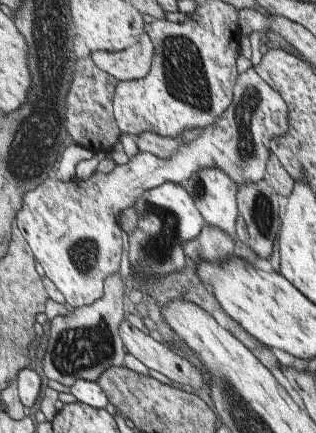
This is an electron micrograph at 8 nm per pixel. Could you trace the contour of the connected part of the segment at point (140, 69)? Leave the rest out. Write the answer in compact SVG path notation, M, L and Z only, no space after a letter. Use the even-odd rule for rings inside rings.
M144 32L143 40L123 51L95 51L91 57L101 70L120 81L139 80L151 72L155 49L152 38Z

